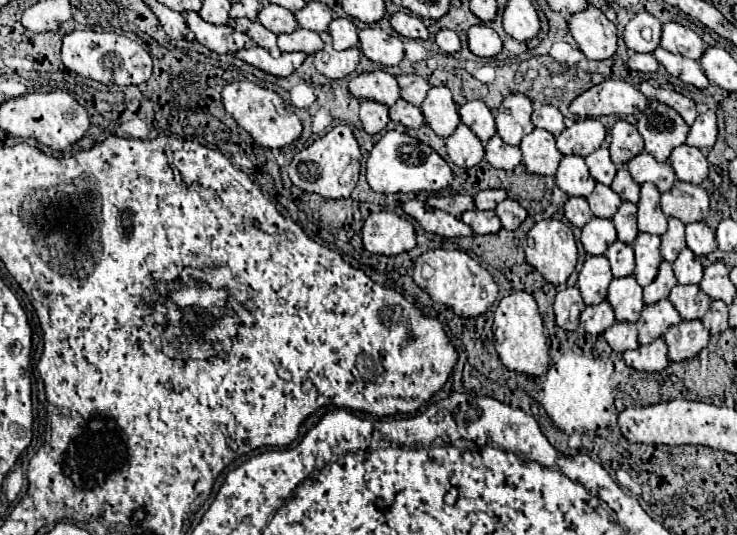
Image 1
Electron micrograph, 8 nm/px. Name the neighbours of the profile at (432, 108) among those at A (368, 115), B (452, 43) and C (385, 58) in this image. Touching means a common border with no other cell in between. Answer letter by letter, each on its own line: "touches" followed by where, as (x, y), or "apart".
A: apart
B: apart
C: apart

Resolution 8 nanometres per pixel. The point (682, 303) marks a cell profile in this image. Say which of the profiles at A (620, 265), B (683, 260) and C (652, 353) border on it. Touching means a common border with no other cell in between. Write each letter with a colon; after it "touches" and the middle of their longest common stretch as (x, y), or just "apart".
A: apart
B: touches (687, 283)
C: apart

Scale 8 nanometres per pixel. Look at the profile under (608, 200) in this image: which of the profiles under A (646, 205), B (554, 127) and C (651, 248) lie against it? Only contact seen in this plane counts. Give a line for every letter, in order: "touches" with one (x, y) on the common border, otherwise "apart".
A: apart
B: apart
C: apart

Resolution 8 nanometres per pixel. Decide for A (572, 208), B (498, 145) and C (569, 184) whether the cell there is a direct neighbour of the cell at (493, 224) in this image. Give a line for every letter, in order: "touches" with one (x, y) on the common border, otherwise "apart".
A: apart
B: apart
C: apart

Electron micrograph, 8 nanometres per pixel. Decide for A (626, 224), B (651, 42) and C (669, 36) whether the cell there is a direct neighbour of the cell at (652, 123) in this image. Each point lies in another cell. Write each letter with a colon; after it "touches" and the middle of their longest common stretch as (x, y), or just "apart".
A: apart
B: apart
C: apart

